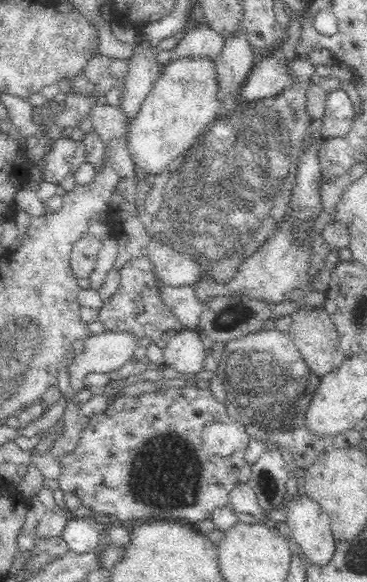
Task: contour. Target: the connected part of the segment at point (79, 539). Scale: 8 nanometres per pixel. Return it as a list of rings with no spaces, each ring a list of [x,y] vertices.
[[[82,518],[69,520],[61,536],[73,553],[91,553],[99,547],[99,533],[94,524]]]

